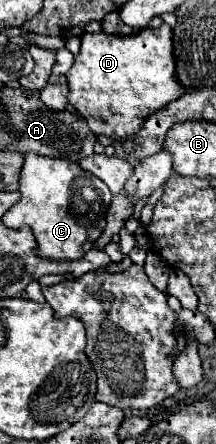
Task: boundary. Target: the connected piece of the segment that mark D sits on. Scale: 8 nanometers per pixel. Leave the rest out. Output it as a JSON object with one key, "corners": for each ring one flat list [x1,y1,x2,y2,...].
{"corners":[[167,24,159,28,145,28,133,36,109,36,105,32,83,34,81,38,81,52,75,56,75,64,65,74,69,82,69,102,77,108,77,112,87,120,89,128,95,134,109,136,115,148,121,148,127,140,135,140,141,124,155,114,157,110,165,108,169,102,183,96,181,84,177,84,175,60,173,60,173,30]]}

